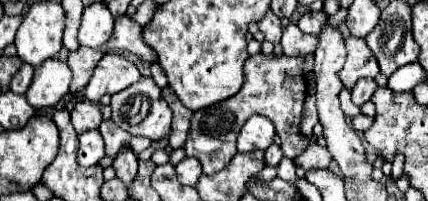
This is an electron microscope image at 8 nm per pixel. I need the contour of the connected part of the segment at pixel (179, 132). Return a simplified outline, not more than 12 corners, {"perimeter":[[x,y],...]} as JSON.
{"perimeter":[[167,86],[163,98],[173,110],[169,146],[181,148],[191,126],[191,110],[185,108]]}

